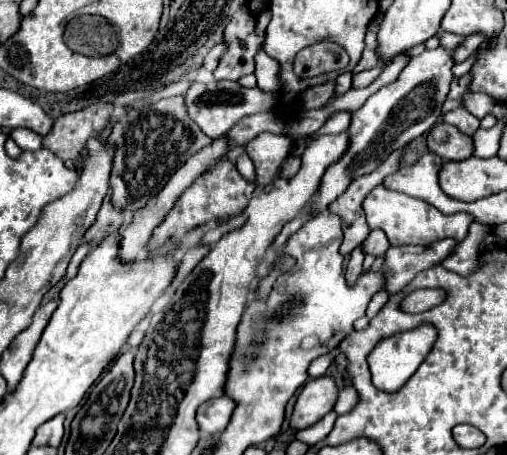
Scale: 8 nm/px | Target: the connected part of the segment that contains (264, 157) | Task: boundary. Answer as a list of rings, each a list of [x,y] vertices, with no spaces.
[[[262,133],[252,143],[246,145],[246,153],[248,157],[252,157],[260,187],[266,187],[270,181],[274,181],[278,167],[290,155],[292,145],[294,145],[294,139],[286,135],[278,137],[272,133]]]

